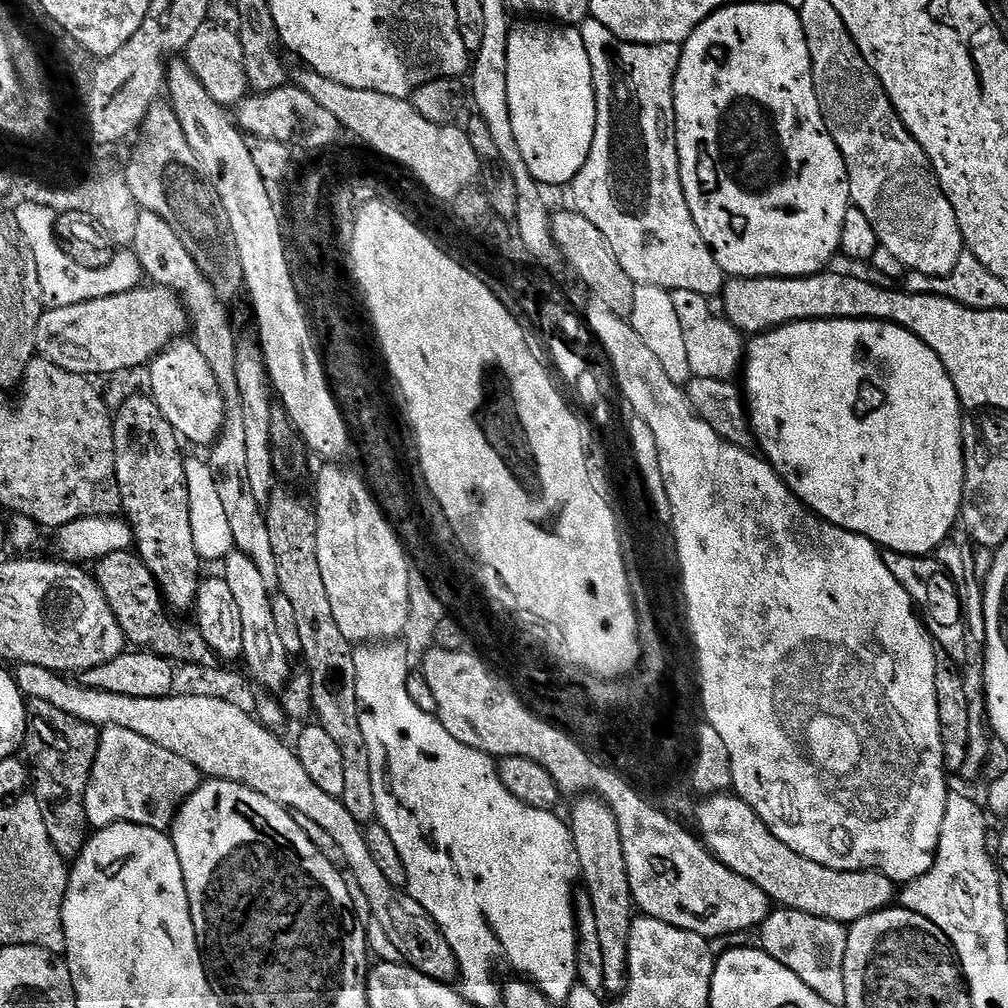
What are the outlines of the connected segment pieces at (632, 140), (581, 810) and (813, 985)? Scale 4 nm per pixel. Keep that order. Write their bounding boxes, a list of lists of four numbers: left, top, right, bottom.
[[570,16,706,290],[572,794,634,994],[758,909,848,1006]]

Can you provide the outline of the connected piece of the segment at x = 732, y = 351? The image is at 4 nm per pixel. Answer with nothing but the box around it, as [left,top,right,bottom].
[671,288,746,380]

